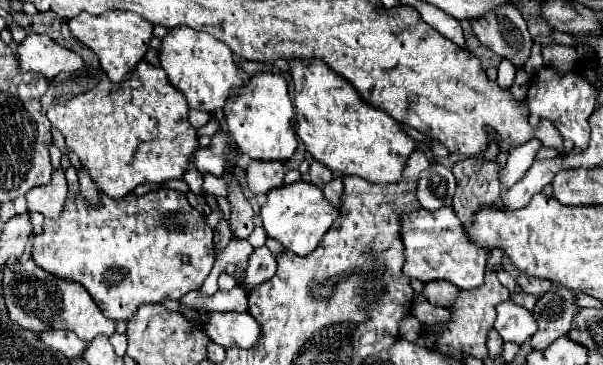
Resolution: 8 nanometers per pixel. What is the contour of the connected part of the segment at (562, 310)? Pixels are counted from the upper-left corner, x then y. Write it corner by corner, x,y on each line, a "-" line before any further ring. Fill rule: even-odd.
553,287
549,293
537,299
533,315
539,325
539,331
531,337
533,349
545,349
555,339
565,337
577,313
577,299
573,291
565,287

